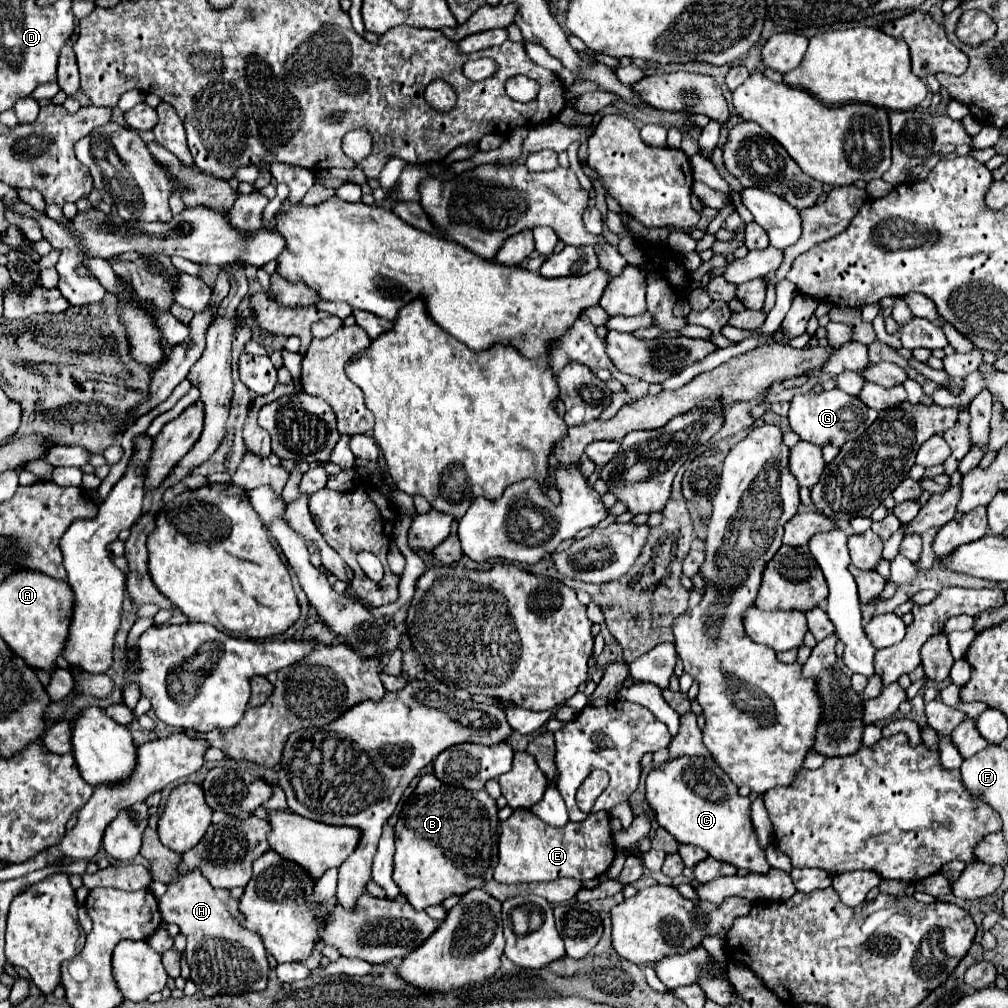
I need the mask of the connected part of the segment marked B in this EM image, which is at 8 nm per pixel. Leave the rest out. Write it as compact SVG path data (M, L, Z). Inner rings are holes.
M428 772L420 776L416 790L404 802L400 818L394 826L396 832L396 852L394 852L394 872L392 878L400 886L406 900L416 908L424 910L426 906L440 904L448 896L462 896L472 888L480 888L486 878L492 876L494 864L498 864L498 816L496 802L488 796L486 790L466 790L442 784Z

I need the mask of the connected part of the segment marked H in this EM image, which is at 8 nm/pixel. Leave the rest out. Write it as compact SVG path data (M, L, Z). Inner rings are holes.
M184 872L178 882L168 886L168 892L158 900L164 922L174 922L186 938L184 956L192 970L190 978L204 996L216 994L246 994L260 992L268 982L268 962L262 940L242 926L238 900L232 900L228 890L214 890L202 872Z

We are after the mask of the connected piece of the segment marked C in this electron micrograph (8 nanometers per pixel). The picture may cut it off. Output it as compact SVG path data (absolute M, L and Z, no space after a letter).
M678 756L668 760L660 768L650 770L646 778L646 802L650 810L656 814L658 824L666 828L678 842L700 846L712 858L730 862L738 868L746 868L748 872L766 874L770 870L770 864L766 862L766 854L760 848L756 834L752 830L750 798L744 798L738 794L738 786L730 784L730 778L726 776L726 772L722 772L722 768L718 768L714 760L702 758L702 756Z

